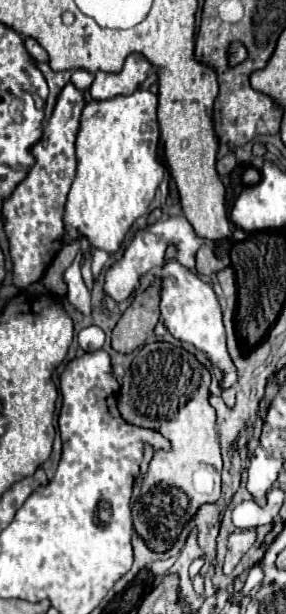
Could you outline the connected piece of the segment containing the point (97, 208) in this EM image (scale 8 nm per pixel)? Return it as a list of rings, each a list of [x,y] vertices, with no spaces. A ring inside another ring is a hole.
[[[137,89],[131,95],[91,101],[77,133],[77,173],[65,203],[65,237],[85,235],[91,245],[117,251],[127,229],[147,211],[163,181],[165,167],[157,159],[157,95]]]

